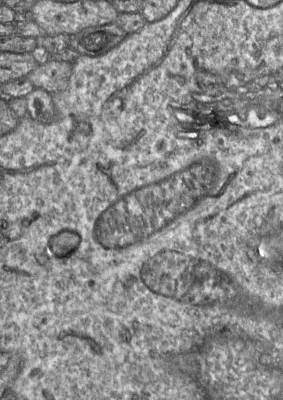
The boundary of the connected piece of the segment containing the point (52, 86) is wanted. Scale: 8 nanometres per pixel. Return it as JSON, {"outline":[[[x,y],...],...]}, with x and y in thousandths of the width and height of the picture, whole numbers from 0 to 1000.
{"outline":[[[141,145],[138,160],[99,185],[95,195],[124,220],[155,223],[187,238],[237,218],[254,163],[244,155]]]}

